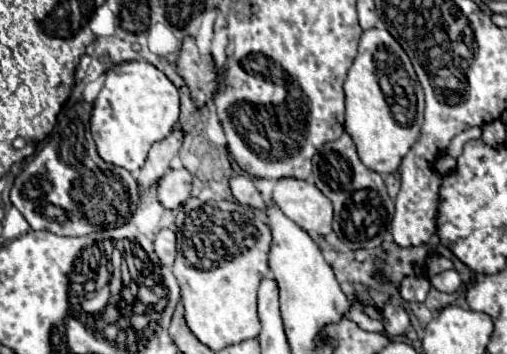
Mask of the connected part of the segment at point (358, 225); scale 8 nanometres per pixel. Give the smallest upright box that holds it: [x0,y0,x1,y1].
[310,134,394,250]

